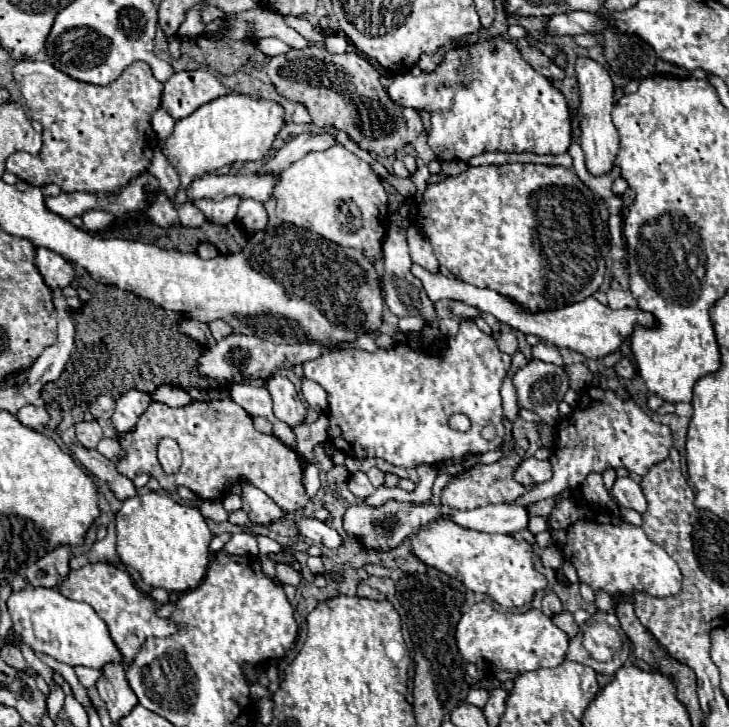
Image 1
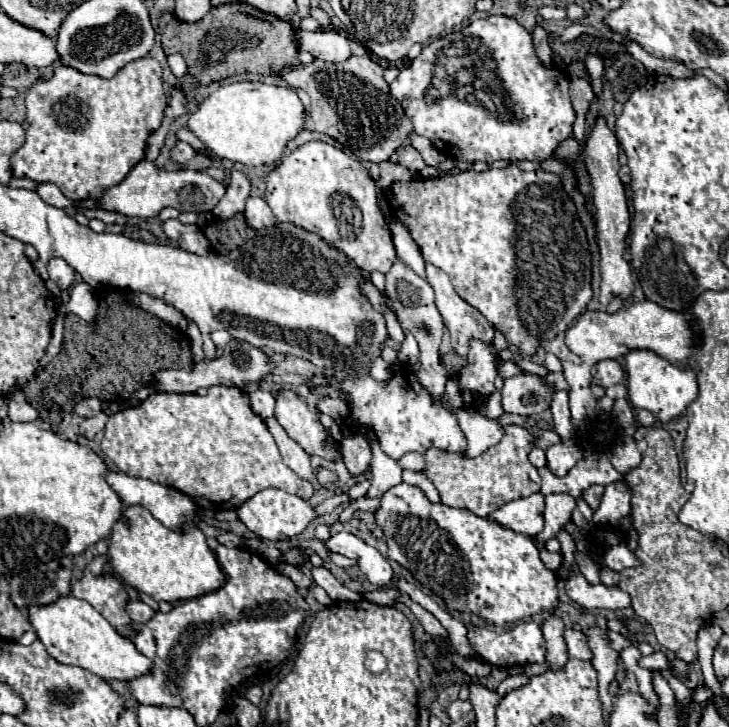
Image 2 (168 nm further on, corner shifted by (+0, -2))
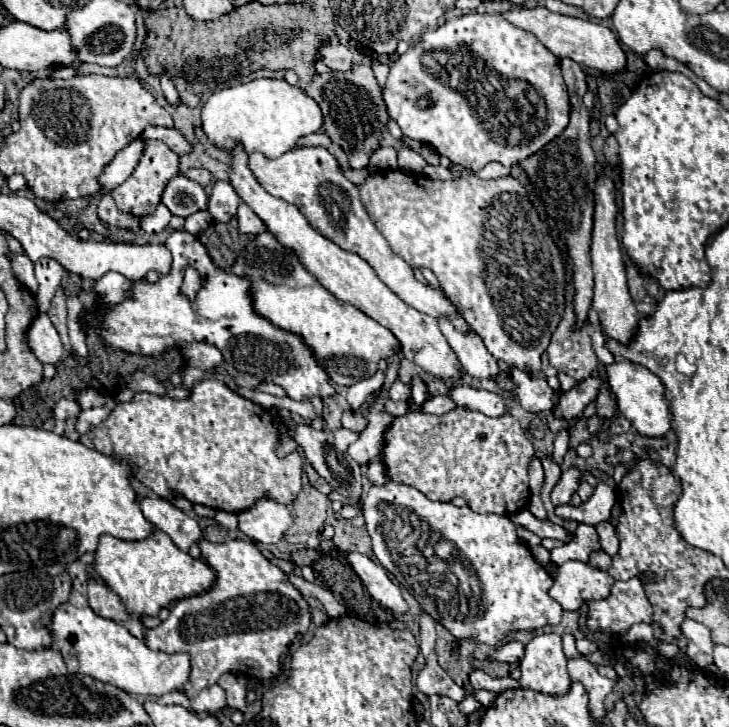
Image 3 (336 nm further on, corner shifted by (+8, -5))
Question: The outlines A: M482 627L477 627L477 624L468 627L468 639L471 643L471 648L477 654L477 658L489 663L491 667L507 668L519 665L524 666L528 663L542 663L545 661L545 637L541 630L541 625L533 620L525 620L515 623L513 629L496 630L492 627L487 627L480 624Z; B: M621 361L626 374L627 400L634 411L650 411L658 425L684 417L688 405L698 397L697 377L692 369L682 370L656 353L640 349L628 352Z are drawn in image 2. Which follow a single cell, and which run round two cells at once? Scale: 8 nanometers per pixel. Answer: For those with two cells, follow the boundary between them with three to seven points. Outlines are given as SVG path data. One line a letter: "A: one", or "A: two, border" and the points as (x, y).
A: one
B: one

